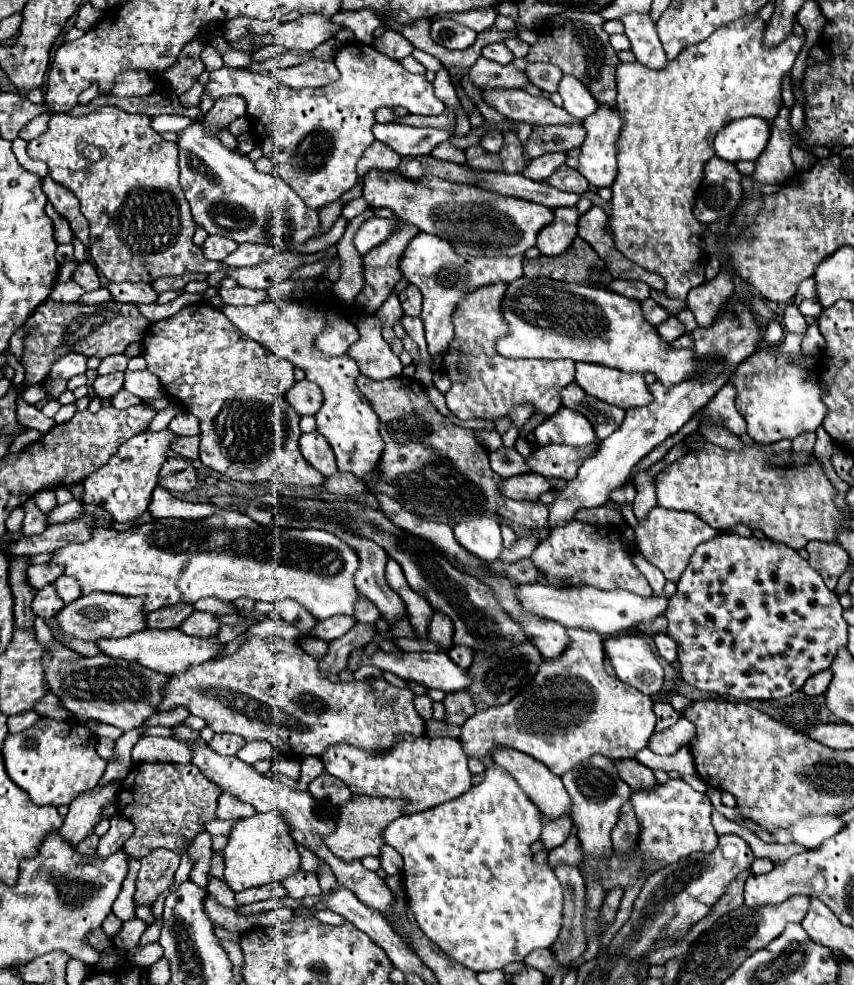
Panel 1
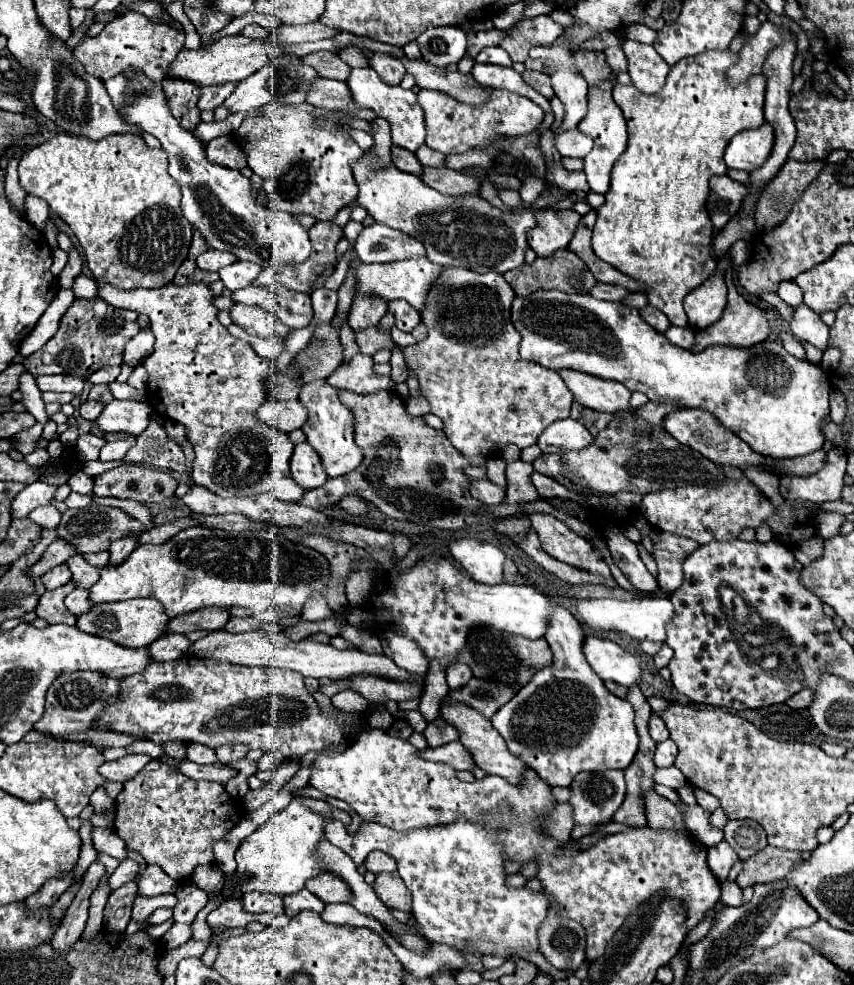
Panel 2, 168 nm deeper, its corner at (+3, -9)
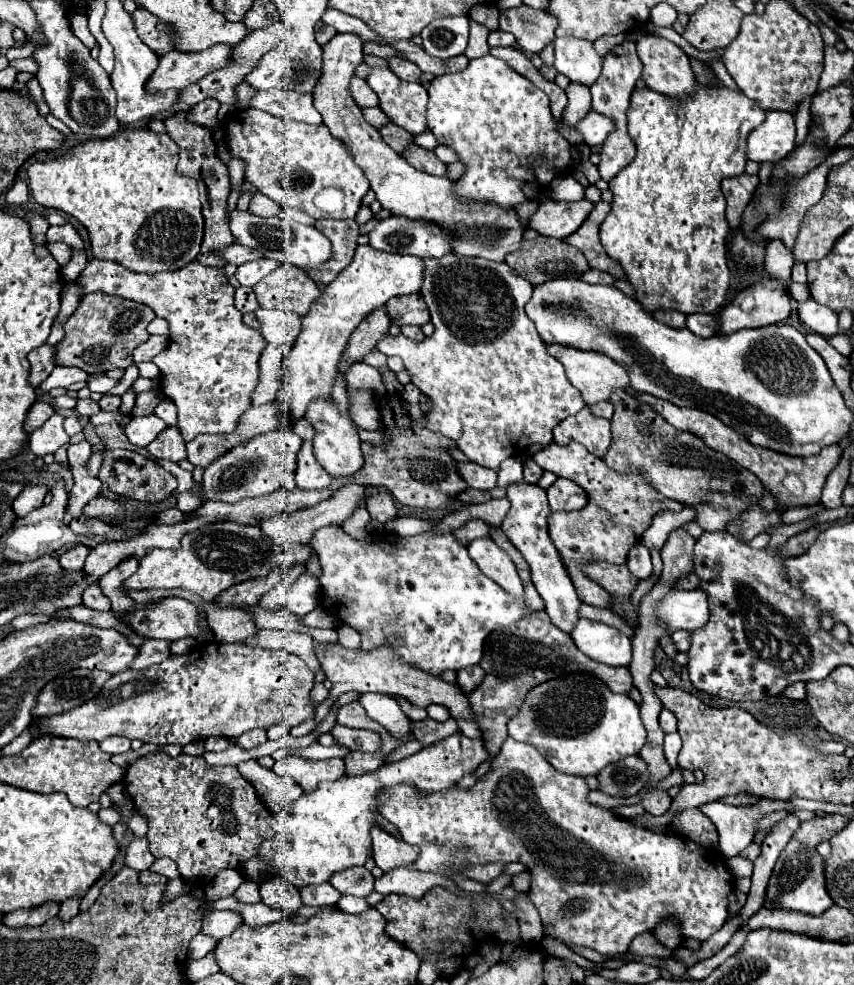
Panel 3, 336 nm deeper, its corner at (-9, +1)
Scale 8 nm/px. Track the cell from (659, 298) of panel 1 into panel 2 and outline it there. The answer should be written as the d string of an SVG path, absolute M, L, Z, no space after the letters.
M635 292L635 294L629 294L623 300L623 304L629 304L629 306L635 306L637 310L641 310L641 308L645 308L649 304L649 300L647 300L647 296L643 292Z

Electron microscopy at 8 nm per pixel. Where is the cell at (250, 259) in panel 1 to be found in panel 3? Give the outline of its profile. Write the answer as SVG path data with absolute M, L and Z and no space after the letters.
M261 258L257 262L247 262L247 264L241 264L235 272L235 278L239 280L241 286L255 286L265 274L269 274L275 266L279 266L279 262L275 260L267 260L267 258Z

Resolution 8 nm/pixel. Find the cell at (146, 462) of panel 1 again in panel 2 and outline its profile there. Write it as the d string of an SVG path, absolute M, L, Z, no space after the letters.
M127 534L121 540L115 540L109 548L109 554L111 554L109 564L119 564L121 560L125 560L137 544L139 544L139 534Z

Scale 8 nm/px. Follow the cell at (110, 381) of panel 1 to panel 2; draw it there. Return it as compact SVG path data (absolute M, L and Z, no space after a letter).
M85 400L79 408L79 414L85 418L85 420L95 420L101 410L105 408L105 404L99 404L99 400Z

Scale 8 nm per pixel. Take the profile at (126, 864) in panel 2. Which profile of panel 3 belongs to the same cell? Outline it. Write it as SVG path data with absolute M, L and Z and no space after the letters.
M133 836L133 840L127 846L129 846L129 868L143 872L155 862L155 856L149 852L149 842L145 836L143 838Z

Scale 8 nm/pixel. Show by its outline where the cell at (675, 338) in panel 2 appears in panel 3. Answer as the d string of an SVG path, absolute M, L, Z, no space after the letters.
M689 314L687 328L701 338L715 336L717 334L717 316L715 314Z

